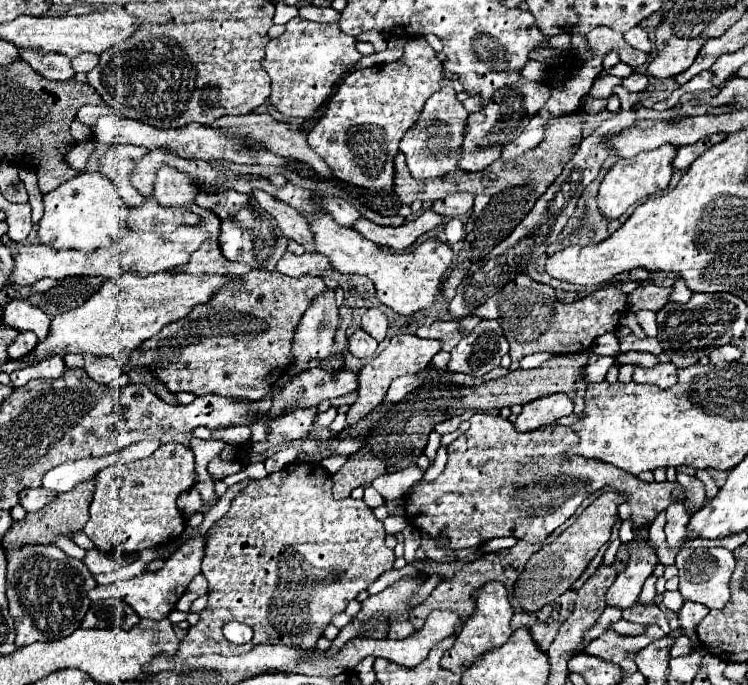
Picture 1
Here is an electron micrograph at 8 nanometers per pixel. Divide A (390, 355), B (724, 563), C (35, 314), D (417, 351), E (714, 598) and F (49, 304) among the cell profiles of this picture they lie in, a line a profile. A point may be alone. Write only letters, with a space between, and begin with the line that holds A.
A D
B E
C
F

